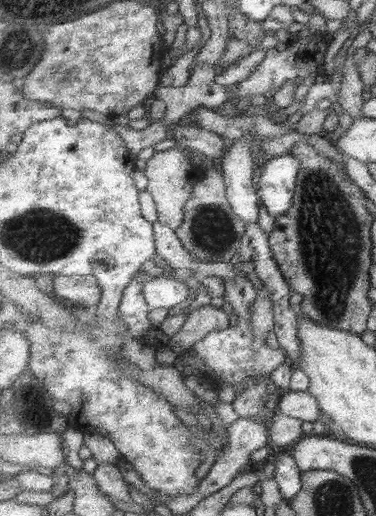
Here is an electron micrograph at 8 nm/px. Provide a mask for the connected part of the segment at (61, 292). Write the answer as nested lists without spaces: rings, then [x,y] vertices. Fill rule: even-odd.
[[[55,276],[55,298],[63,303],[94,309],[102,301],[102,287],[94,276]]]

